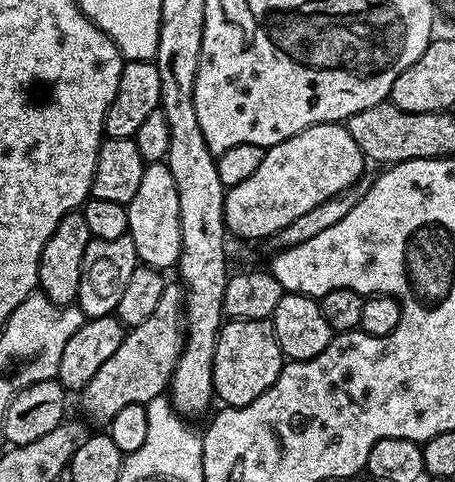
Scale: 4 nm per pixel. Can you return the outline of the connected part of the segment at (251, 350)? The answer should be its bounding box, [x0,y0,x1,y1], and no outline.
[213,319,282,407]

